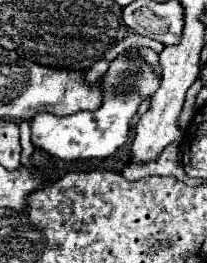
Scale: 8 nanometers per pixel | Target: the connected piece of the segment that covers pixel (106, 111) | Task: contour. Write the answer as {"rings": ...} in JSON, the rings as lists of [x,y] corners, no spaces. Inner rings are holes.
{"rings":[[[135,51],[135,59],[127,59],[125,53],[119,55],[109,71],[103,75],[103,105],[89,113],[79,111],[73,115],[53,115],[53,113],[37,113],[29,125],[31,125],[31,143],[33,147],[45,151],[47,155],[61,159],[61,161],[77,161],[77,159],[93,159],[93,157],[109,157],[115,153],[129,137],[129,121],[137,113],[137,105],[143,97],[151,97],[159,89],[161,81],[157,75],[149,69],[147,63],[139,57]]]}

